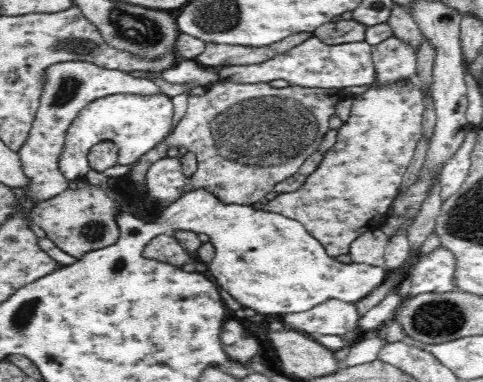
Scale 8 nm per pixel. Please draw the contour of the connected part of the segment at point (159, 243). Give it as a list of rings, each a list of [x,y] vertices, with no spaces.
[[[160,234],[153,237],[145,247],[143,254],[148,259],[159,259],[176,267],[191,262],[185,247],[172,235]]]

